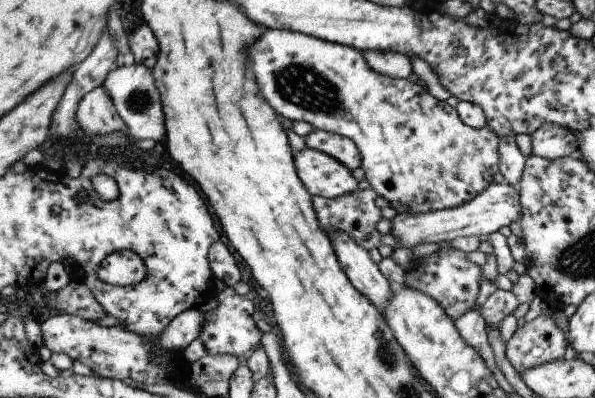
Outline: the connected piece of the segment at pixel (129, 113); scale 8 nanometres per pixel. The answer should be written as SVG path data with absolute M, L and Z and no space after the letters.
M143 63L124 64L115 68L102 85L114 98L119 114L127 124L127 131L135 138L165 140L167 134L166 110L163 106L162 93L154 77L154 70Z

